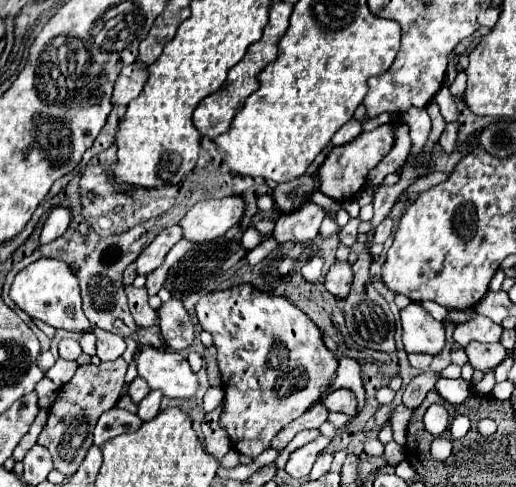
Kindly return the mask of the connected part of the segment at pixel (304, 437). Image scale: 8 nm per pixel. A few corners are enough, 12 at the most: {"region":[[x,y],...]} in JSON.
{"region":[[319,429],[301,431],[275,461],[279,469],[285,467],[289,455],[313,441]]}

